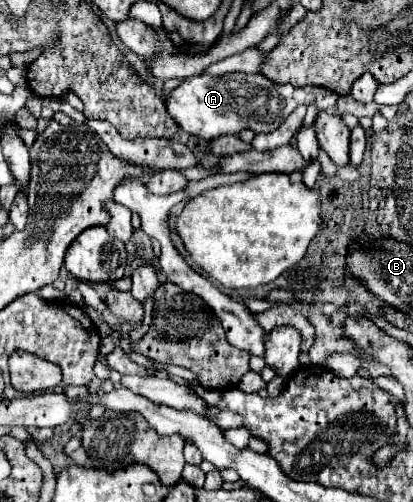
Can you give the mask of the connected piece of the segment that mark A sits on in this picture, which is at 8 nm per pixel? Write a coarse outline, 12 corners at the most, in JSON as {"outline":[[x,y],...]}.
{"outline":[[195,75],[167,97],[201,139],[275,131],[297,105],[340,114],[325,87]]}

